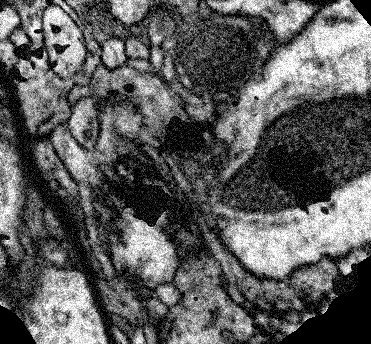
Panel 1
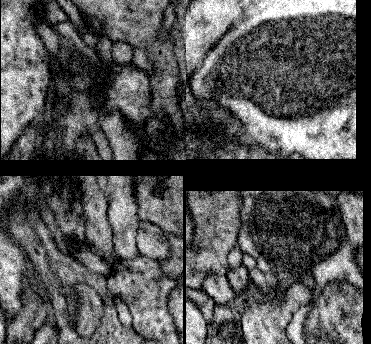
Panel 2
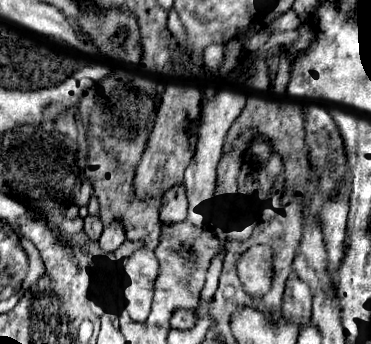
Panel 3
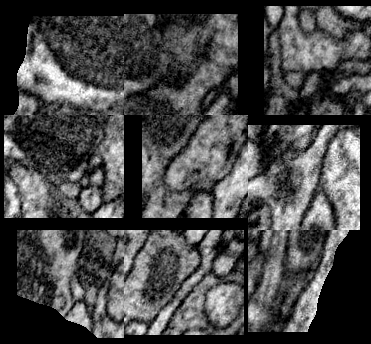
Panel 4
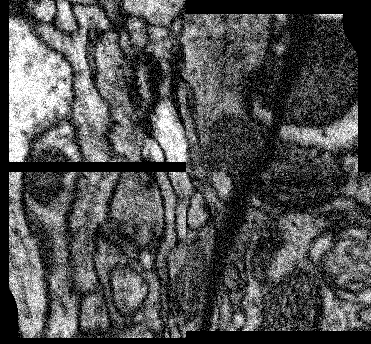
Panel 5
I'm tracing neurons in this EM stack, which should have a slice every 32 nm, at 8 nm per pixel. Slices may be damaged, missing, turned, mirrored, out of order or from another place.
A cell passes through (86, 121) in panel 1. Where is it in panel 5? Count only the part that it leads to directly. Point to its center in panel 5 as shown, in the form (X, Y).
(196, 215)

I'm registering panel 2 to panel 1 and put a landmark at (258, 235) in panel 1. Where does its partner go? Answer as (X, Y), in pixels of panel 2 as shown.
(207, 36)

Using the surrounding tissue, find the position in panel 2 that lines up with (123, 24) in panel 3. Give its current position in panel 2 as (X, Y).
(199, 14)

